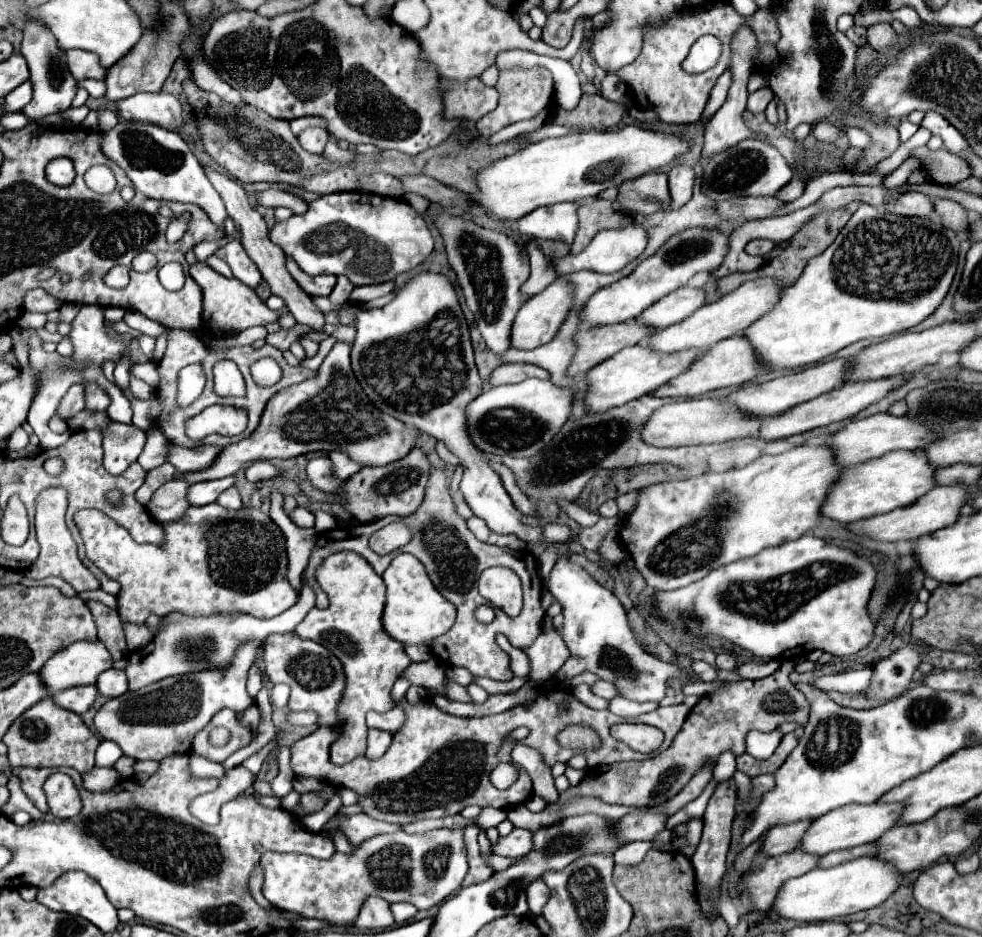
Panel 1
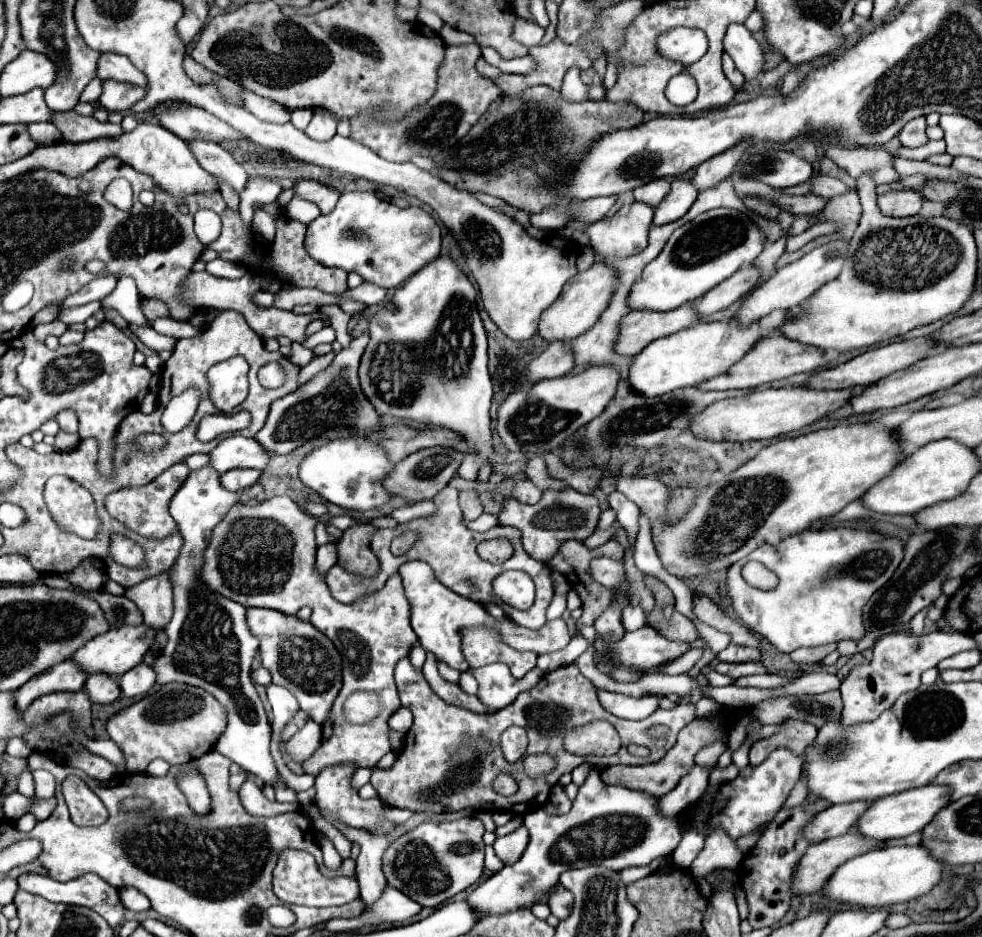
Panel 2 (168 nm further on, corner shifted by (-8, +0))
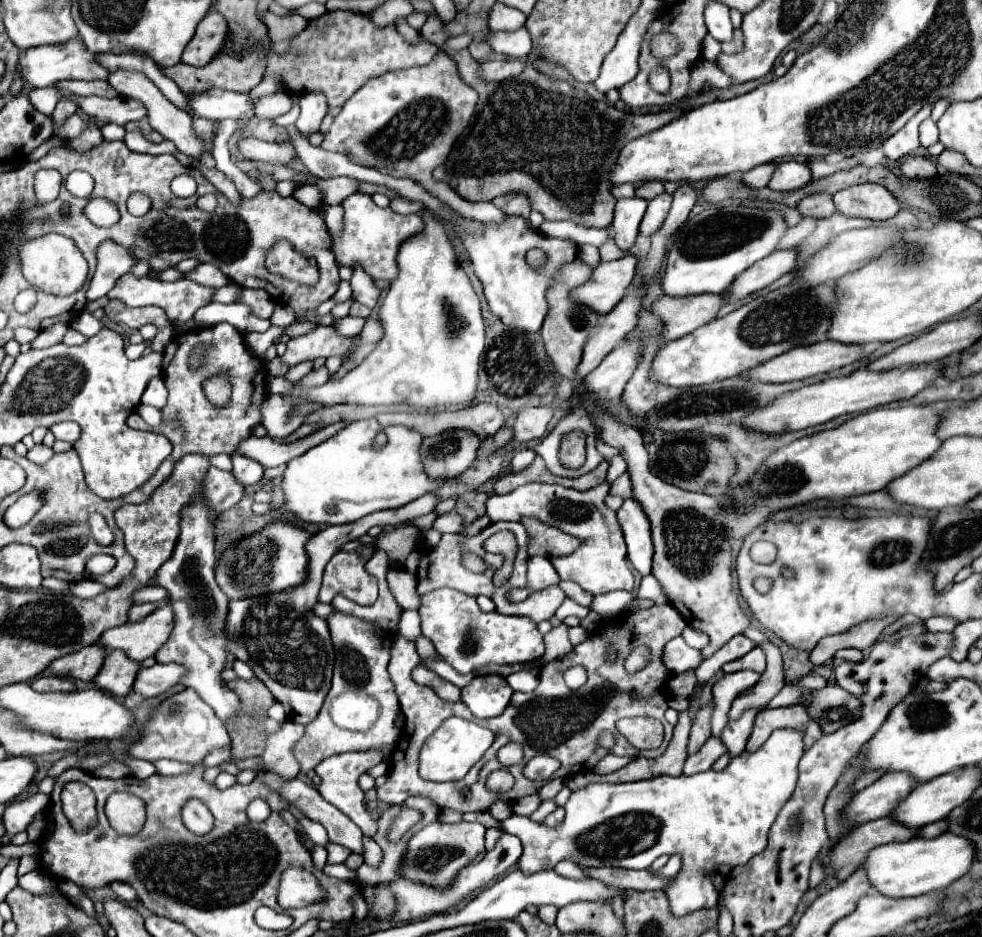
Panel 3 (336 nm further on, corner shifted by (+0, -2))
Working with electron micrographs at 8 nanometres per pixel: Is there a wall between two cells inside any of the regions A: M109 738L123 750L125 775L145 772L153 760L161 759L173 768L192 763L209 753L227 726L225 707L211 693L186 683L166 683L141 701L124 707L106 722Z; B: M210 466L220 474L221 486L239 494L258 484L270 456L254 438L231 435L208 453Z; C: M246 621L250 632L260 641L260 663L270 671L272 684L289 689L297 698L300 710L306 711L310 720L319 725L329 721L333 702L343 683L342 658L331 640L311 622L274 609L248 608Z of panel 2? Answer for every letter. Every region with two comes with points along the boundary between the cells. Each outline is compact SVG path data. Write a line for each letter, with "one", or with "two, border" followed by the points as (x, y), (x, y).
A: one
B: two, border (261, 471), (255, 468), (232, 468), (220, 474)
C: one

